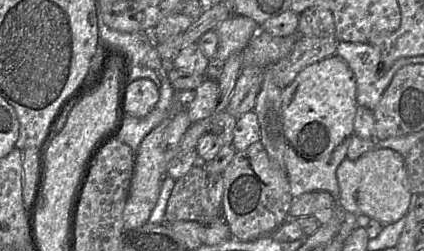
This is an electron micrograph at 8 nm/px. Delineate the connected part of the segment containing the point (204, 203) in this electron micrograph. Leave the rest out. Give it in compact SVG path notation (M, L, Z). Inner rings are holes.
M204 166L192 167L187 174L175 181L174 188L170 194L170 197L167 202L166 211L165 211L165 220L168 222L173 221L195 221L198 223L208 223L213 221L216 218L220 218L222 215L222 201L221 207L215 206L208 194L208 174Z

